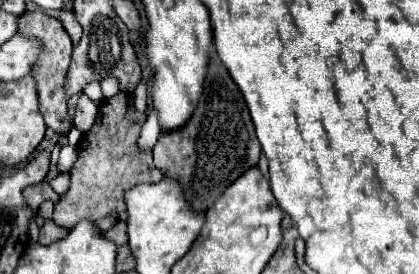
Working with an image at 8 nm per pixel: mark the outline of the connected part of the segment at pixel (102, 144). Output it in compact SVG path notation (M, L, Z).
M120 92L100 106L96 126L92 126L92 130L86 132L76 146L78 160L70 170L70 188L54 204L52 220L58 226L72 230L80 220L90 220L96 230L106 232L110 224L118 220L118 212L126 210L126 190L144 182L154 184L162 180L164 174L158 172L152 164L152 152L142 152L136 148L136 140L144 122L146 114L134 108L130 94Z

